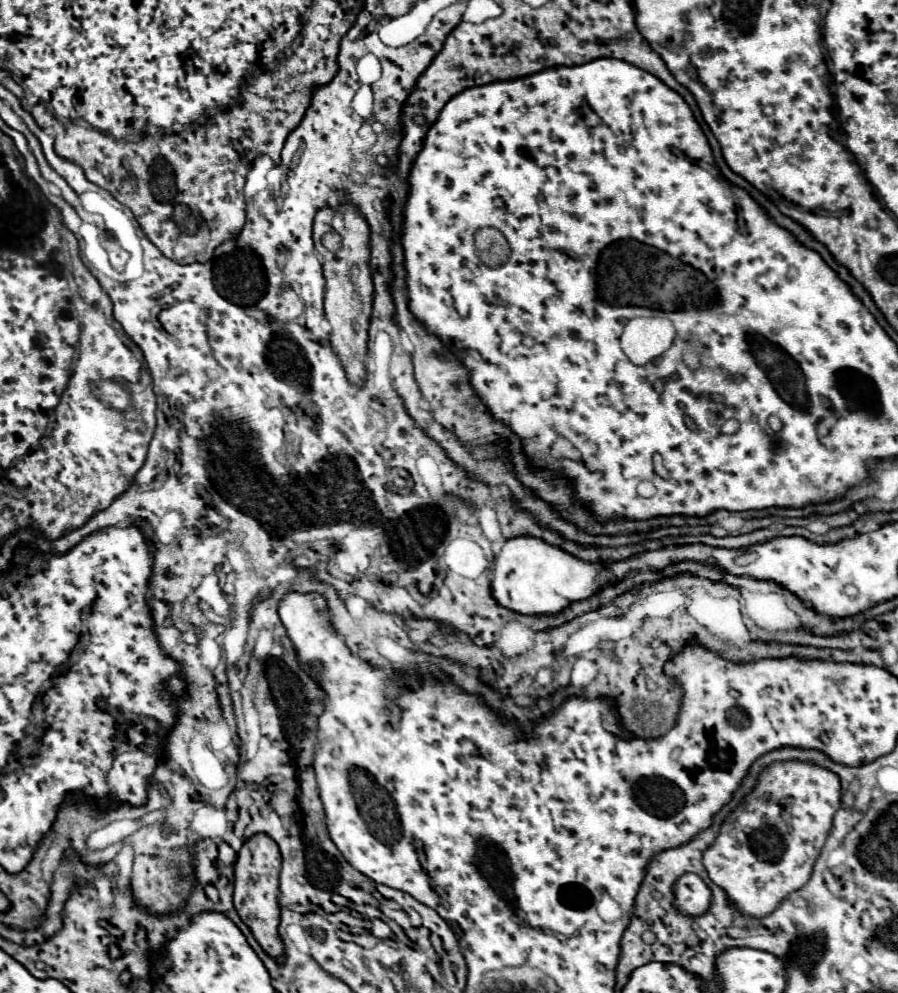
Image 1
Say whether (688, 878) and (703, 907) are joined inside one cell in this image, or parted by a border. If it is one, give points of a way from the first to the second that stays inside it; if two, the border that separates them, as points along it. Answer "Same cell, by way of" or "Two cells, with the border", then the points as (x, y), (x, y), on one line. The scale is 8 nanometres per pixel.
Same cell, by way of (698, 883)

